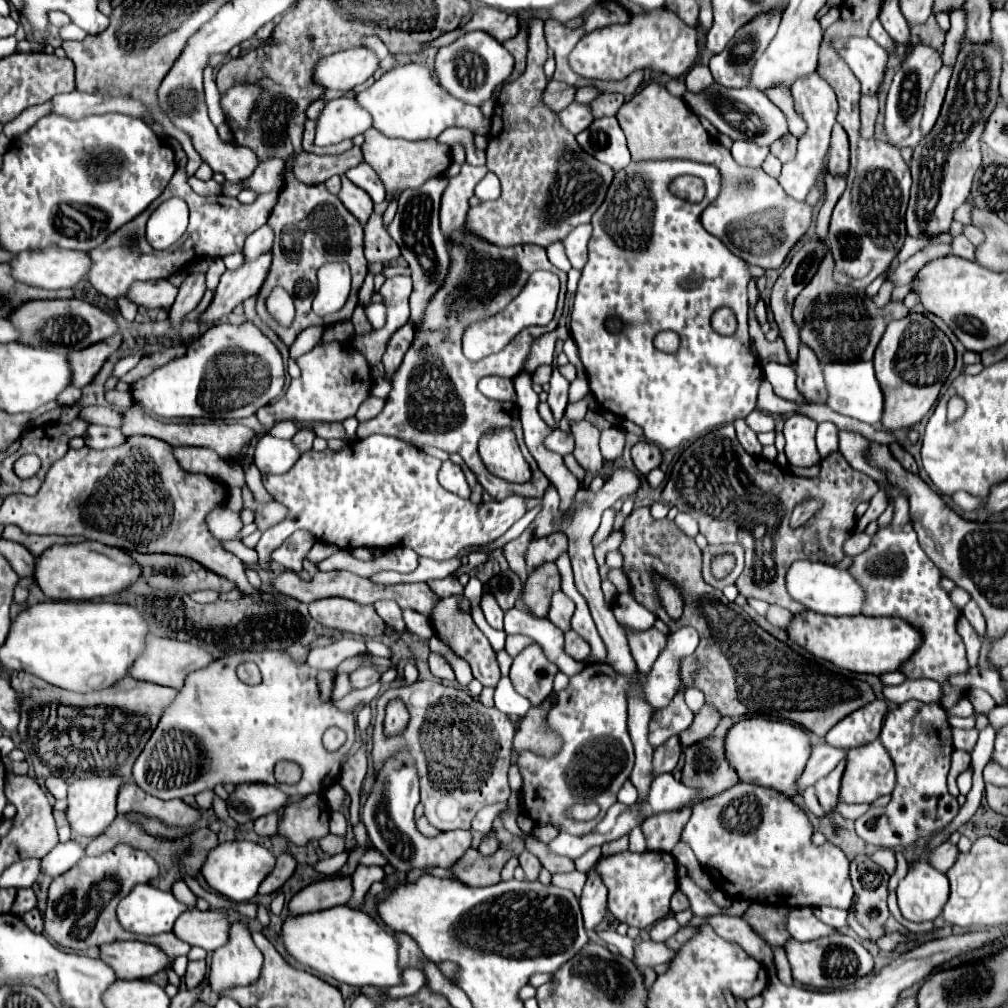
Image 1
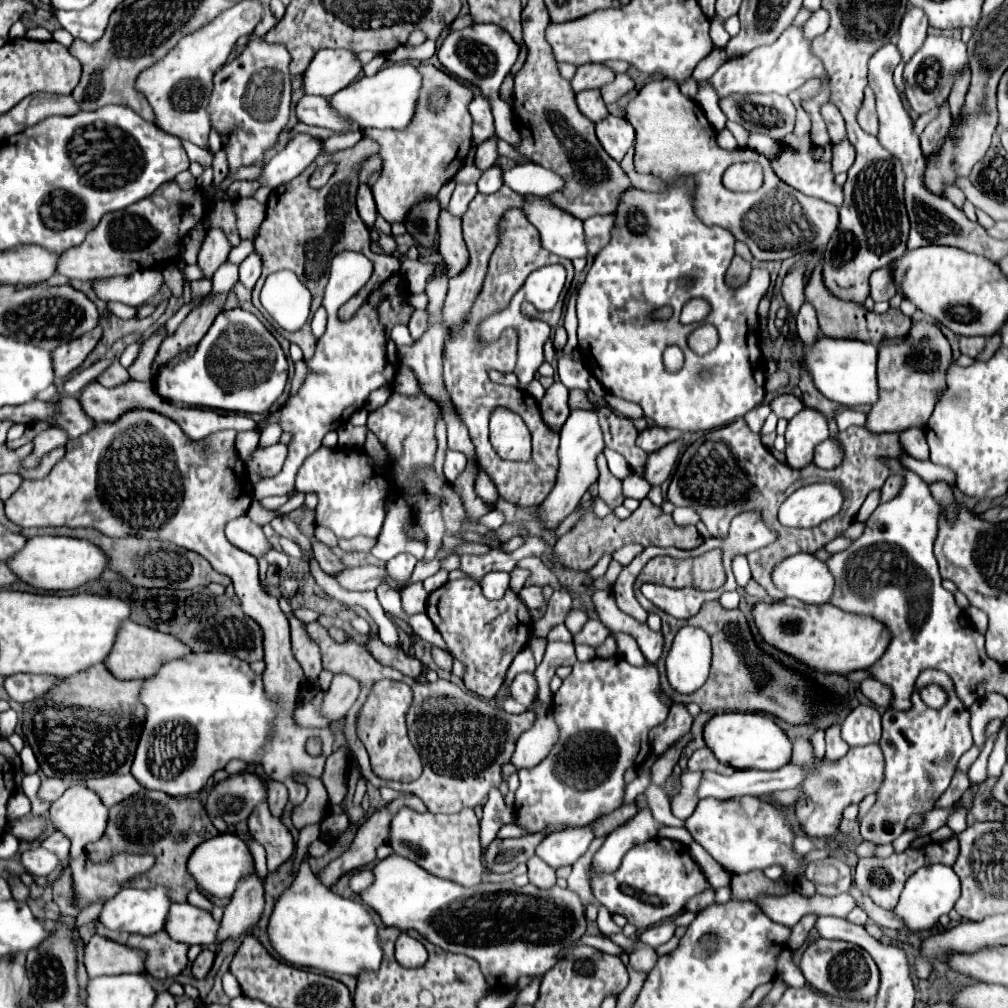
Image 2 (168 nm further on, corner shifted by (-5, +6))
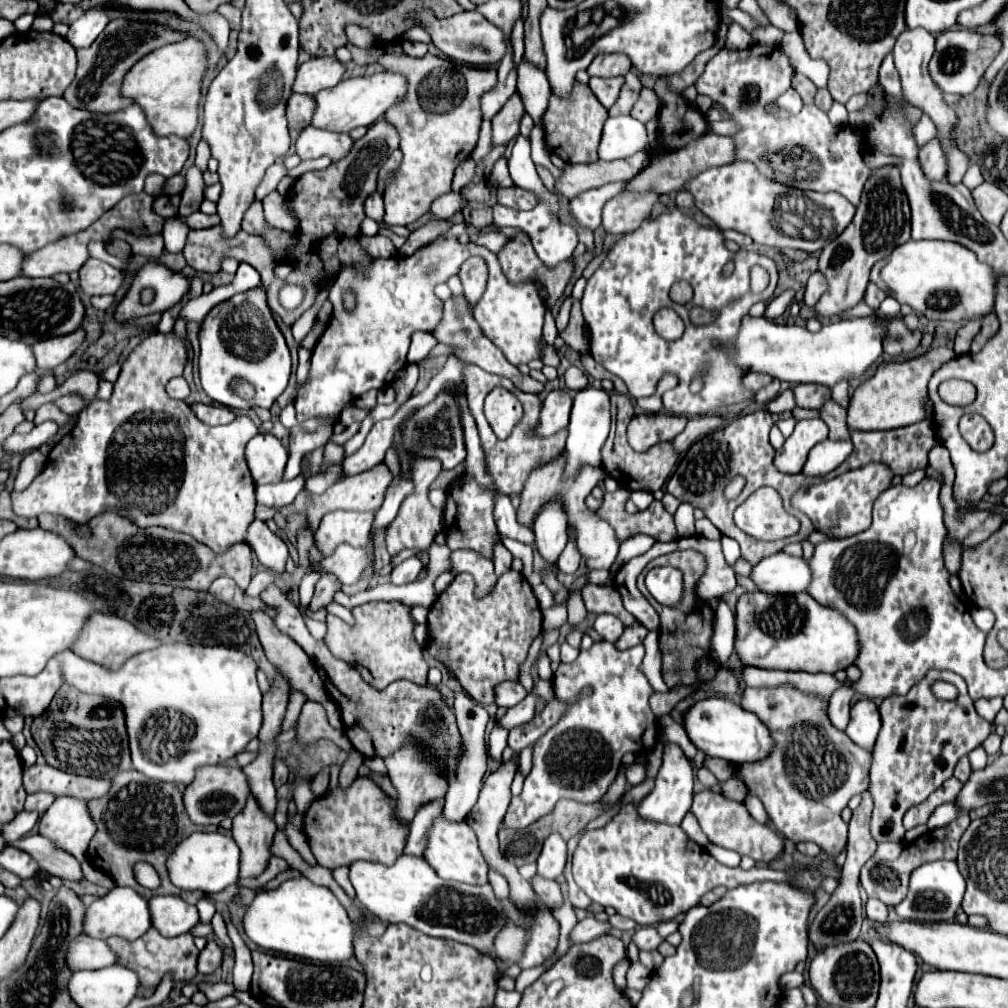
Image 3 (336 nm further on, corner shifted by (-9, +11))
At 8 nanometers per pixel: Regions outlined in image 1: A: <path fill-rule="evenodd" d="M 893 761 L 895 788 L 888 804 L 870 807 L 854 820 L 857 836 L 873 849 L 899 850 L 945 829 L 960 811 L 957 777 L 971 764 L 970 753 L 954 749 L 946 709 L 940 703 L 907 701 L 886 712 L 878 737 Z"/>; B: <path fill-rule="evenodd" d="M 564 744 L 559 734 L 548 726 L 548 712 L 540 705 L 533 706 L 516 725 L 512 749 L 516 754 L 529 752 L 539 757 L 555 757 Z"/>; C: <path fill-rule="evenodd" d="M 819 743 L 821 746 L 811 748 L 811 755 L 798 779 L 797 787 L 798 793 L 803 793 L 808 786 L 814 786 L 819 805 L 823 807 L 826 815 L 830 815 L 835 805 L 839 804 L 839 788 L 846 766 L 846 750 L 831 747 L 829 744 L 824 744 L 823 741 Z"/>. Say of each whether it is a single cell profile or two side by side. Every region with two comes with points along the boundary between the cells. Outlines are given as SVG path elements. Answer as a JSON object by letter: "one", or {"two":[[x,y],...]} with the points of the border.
{"A":{"two":[[954,749],[950,755],[947,788],[956,798]]},"B":"one","C":{"two":[[845,757],[830,772],[814,785]]}}

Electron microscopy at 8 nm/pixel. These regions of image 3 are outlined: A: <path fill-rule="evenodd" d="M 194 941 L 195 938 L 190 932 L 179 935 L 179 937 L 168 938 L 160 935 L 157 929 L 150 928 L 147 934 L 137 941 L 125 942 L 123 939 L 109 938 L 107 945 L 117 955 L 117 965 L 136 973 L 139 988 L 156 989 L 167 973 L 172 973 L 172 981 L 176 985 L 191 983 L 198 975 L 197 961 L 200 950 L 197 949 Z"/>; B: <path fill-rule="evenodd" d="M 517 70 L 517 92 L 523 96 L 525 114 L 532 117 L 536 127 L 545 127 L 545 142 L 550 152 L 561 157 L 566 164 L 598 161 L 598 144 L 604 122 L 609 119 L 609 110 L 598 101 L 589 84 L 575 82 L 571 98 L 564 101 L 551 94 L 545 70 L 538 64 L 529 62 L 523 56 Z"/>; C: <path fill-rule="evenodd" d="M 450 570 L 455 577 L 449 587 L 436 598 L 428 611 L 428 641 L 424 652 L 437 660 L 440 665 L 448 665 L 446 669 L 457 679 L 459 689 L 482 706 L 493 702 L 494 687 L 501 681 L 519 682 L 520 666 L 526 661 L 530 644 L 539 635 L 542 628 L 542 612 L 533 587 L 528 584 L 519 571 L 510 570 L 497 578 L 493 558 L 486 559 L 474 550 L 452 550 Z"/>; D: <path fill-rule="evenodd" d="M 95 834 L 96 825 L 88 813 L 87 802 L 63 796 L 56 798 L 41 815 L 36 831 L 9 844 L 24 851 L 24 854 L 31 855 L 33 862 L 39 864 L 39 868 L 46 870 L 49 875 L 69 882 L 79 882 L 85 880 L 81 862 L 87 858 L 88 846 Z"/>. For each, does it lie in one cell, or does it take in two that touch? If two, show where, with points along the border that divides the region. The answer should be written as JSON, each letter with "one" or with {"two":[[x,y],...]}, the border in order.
{"A":"one","B":{"two":[[551,94],[548,108],[543,114],[545,126]]},"C":{"two":[[455,574],[467,573],[473,579],[474,595],[478,598],[490,592],[497,578]]},"D":{"two":[[35,831],[58,848],[80,862]]}}

